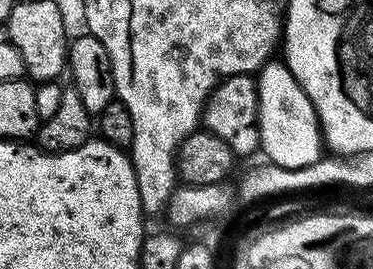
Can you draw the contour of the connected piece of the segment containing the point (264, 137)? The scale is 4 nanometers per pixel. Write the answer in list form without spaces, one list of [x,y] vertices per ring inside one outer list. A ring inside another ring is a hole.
[[[268,61],[259,68],[259,146],[272,164],[285,169],[301,169],[324,158],[323,128],[315,112],[313,101],[301,89],[286,62]]]

